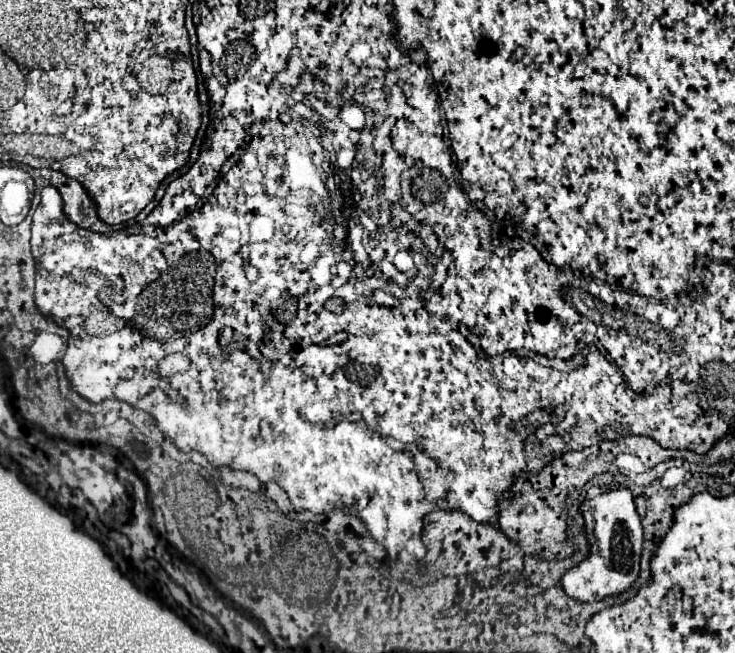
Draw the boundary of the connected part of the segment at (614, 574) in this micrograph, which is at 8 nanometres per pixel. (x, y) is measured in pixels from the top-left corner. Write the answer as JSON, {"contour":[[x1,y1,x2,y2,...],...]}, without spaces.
{"contour":[[609,483,601,487,599,495,585,499,579,507,585,521,585,537,589,543,589,555,561,577,565,593,577,601,603,599,613,593,623,593,639,575,639,555,643,547,641,521,635,509,633,493,625,485]]}

